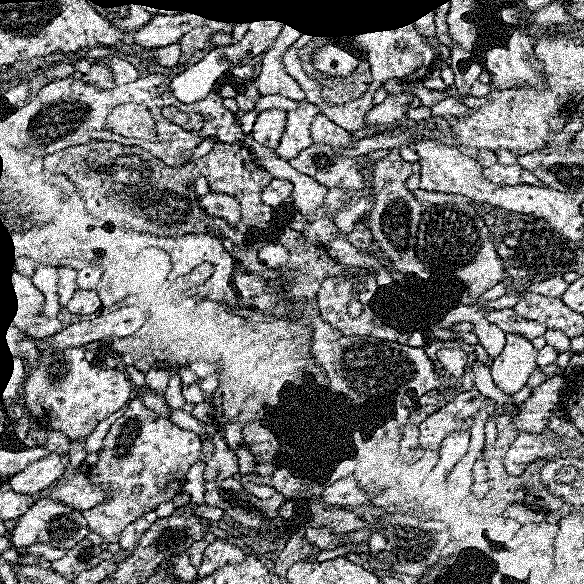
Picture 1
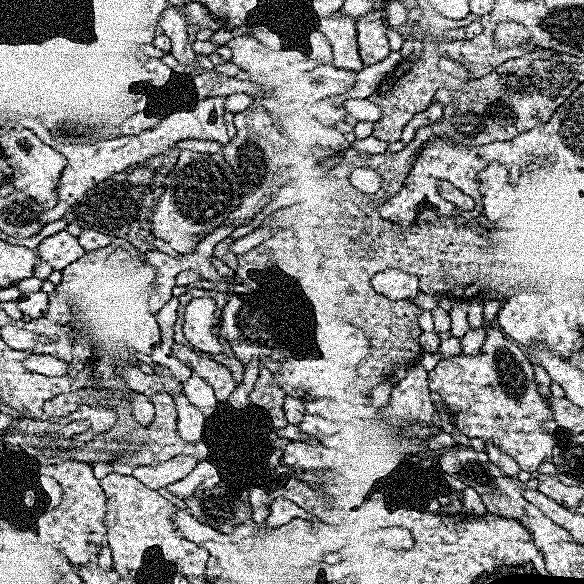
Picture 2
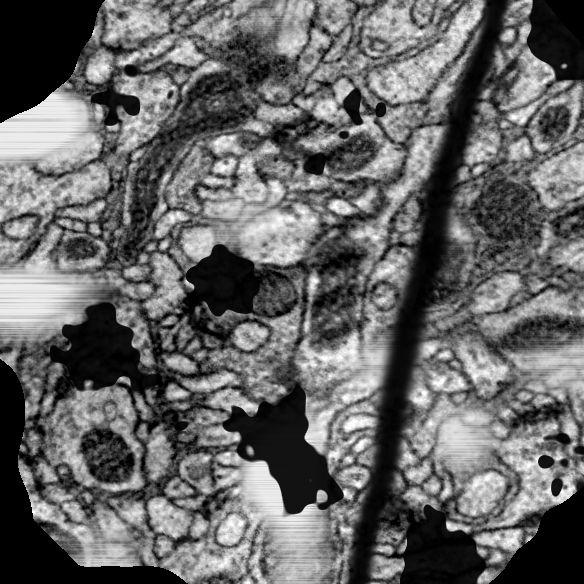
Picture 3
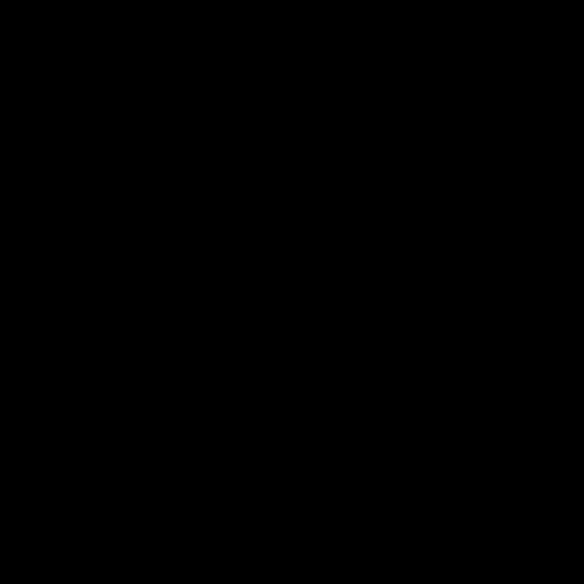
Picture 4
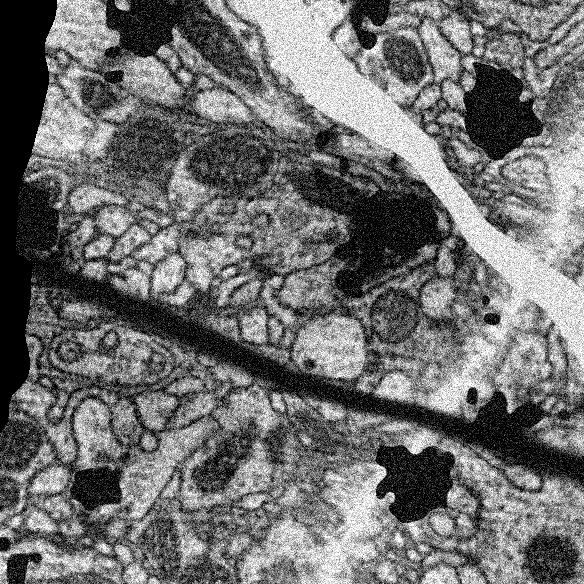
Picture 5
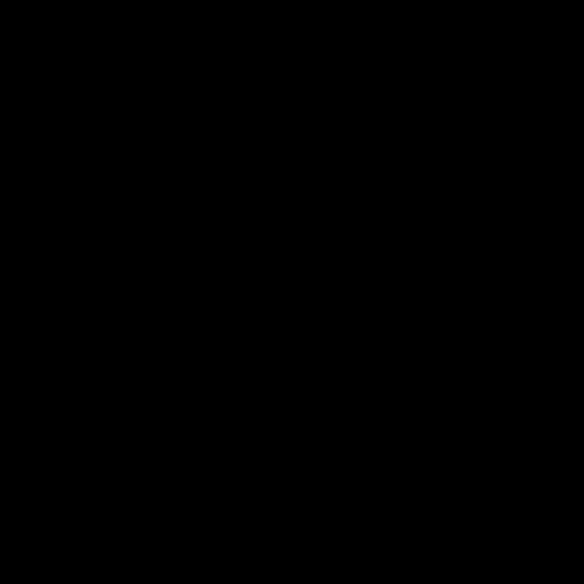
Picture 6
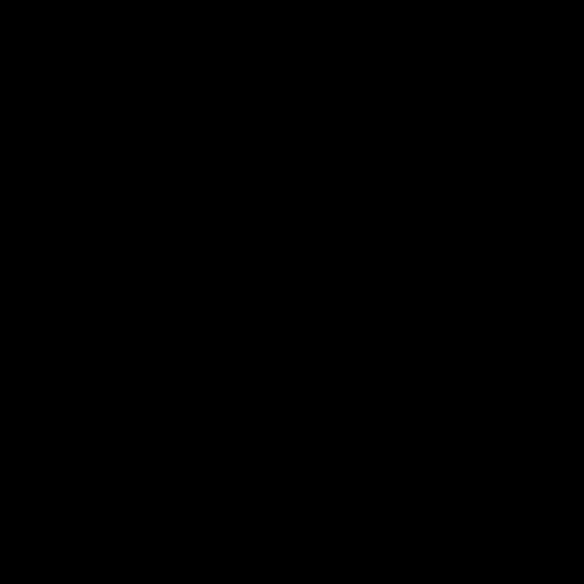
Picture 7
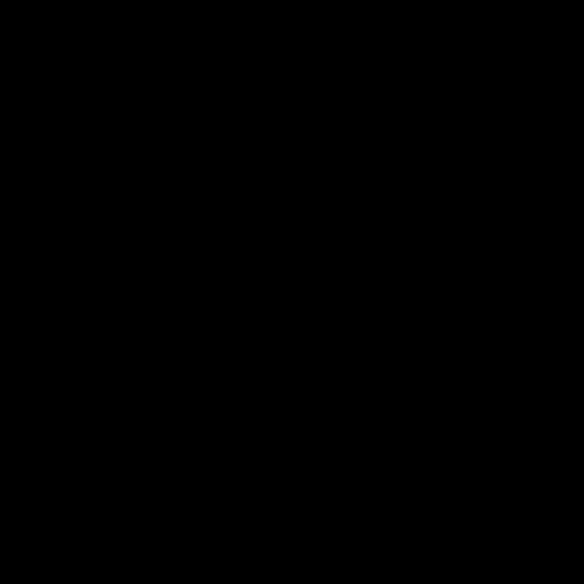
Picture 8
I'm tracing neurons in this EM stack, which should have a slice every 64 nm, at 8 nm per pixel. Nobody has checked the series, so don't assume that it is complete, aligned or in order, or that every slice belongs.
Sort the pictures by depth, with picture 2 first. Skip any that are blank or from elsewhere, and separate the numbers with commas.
2, 1, 3, 5

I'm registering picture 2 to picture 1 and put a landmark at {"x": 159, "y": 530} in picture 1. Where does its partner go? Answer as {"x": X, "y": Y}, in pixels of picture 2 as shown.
{"x": 475, "y": 460}

